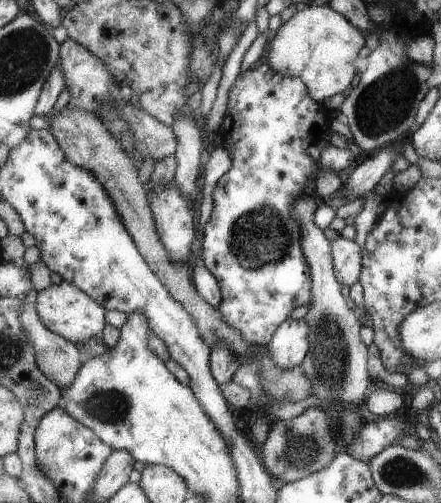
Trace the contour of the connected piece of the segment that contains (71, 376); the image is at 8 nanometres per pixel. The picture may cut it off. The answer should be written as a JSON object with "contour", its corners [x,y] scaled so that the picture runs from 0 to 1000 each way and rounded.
{"contour":[[[75,577],[57,590],[52,606],[52,620],[45,628],[54,654],[68,664],[73,672],[79,696],[84,698],[84,712],[91,734],[100,740],[104,750],[111,750],[122,761],[129,761],[136,773],[152,775],[168,765],[168,755],[181,738],[181,732],[195,722],[186,698],[181,698],[175,684],[166,684],[147,670],[118,662],[104,650],[104,644],[95,638],[91,624],[86,622],[84,586],[86,579]]]}

